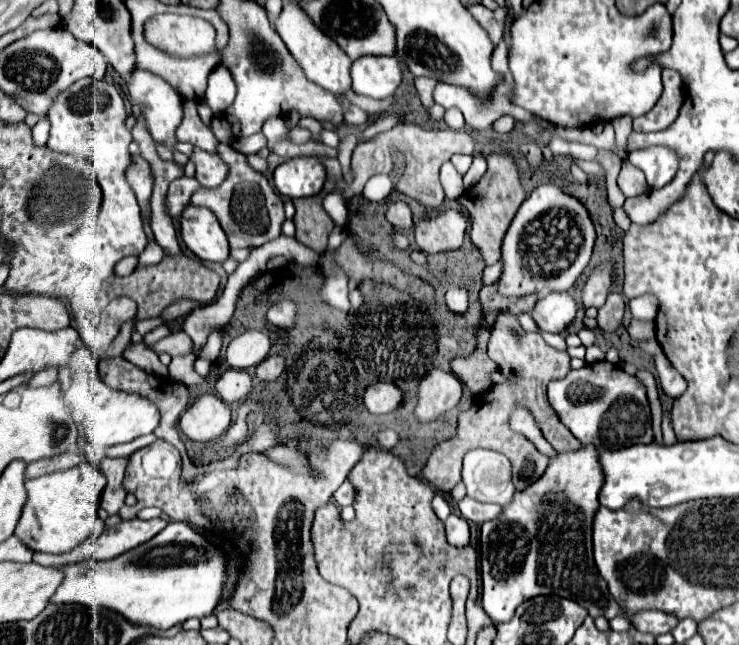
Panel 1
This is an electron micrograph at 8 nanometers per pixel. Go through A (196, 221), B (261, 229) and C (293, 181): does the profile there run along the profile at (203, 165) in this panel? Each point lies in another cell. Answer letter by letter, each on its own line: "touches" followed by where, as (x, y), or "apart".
A: apart
B: touches (226, 178)
C: apart

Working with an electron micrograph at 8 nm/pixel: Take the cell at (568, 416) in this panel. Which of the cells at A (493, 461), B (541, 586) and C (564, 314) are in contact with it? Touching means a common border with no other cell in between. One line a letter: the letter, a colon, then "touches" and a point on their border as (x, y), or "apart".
A: apart
B: touches (592, 445)
C: apart

